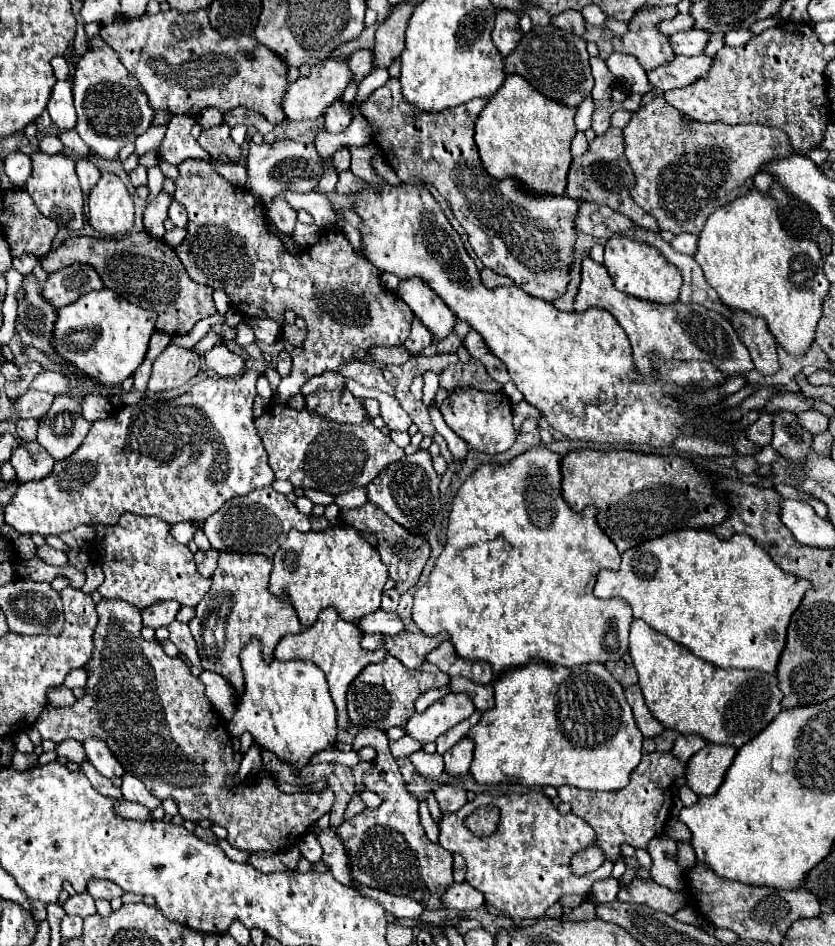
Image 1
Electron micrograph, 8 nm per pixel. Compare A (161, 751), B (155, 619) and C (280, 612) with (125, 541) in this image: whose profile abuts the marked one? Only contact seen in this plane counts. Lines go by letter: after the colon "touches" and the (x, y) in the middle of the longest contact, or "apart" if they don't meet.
A: touches (125, 601)
B: touches (161, 600)
C: touches (204, 593)

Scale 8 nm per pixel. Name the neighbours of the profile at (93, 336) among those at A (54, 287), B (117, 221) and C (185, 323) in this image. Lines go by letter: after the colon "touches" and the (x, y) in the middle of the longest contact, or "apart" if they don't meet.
A: touches (80, 297)
B: apart
C: touches (135, 304)

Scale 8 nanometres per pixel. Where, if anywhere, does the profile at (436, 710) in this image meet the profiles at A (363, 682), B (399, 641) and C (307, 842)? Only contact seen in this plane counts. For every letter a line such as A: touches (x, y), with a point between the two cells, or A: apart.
A: touches (407, 720)
B: apart
C: apart

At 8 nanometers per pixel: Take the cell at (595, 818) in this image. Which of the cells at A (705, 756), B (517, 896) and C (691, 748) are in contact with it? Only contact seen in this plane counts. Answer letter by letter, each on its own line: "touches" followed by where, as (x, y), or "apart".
A: touches (685, 770)
B: touches (587, 848)
C: touches (678, 757)

